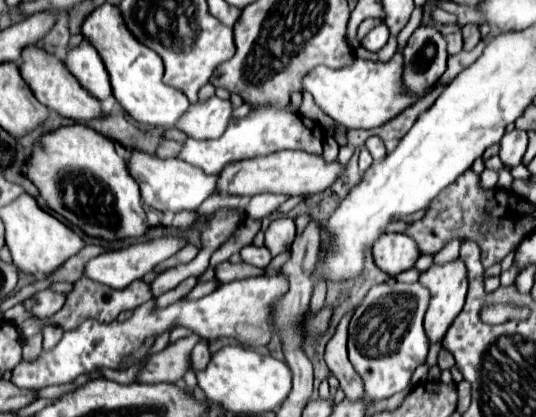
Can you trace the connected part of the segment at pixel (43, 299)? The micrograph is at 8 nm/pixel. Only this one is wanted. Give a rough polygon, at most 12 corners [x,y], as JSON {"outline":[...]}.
{"outline":[[51,289],[24,300],[24,308],[40,318],[60,310],[65,295]]}

